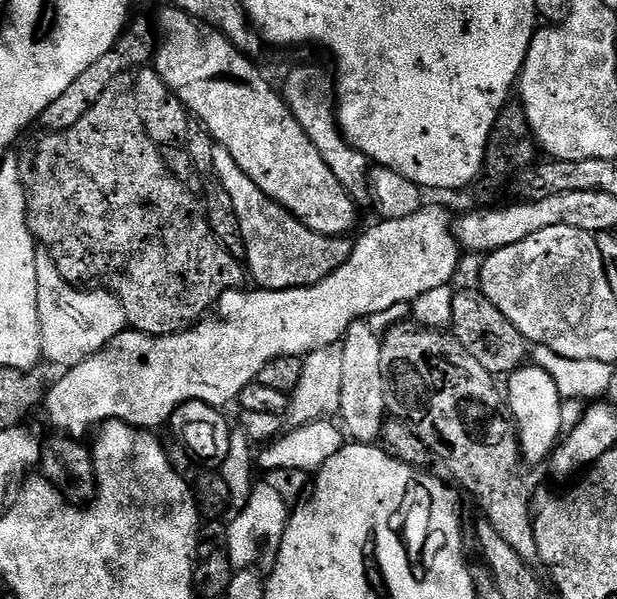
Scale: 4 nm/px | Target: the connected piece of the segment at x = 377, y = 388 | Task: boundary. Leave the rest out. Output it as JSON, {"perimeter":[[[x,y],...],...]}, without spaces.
{"perimeter":[[[368,322],[351,326],[340,341],[342,373],[340,374],[340,424],[351,441],[374,444],[386,425],[384,374],[380,374],[382,336]]]}

